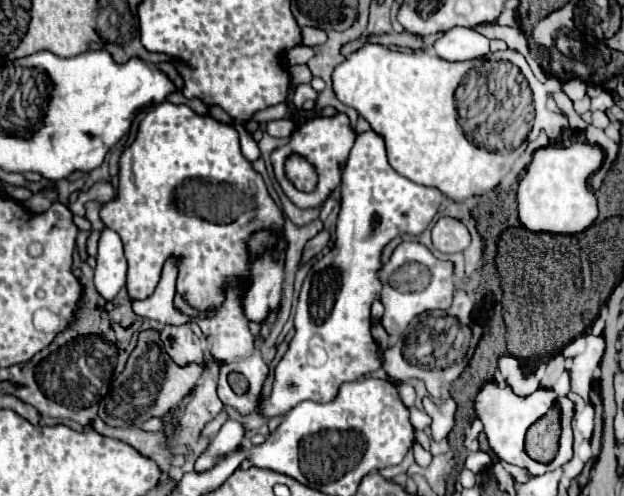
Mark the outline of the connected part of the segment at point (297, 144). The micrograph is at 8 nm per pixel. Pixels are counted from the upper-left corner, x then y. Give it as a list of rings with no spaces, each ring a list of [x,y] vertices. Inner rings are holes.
[[[337,114],[333,118],[325,118],[325,116],[311,116],[307,120],[301,120],[297,124],[297,128],[293,130],[289,142],[281,148],[277,148],[273,154],[271,154],[271,164],[273,164],[273,170],[275,170],[275,178],[277,182],[281,184],[283,192],[289,196],[289,200],[299,206],[299,208],[317,208],[321,206],[331,194],[333,190],[339,186],[341,182],[341,172],[339,172],[339,166],[347,160],[347,154],[349,150],[353,148],[355,144],[355,136],[357,132],[353,130],[351,126],[351,120],[347,114]],[[291,152],[297,152],[297,154],[303,154],[317,170],[319,170],[319,186],[315,192],[311,194],[303,194],[299,190],[295,190],[295,186],[291,186],[291,182],[287,182],[285,174],[283,174],[283,162],[287,158],[287,154]]]

